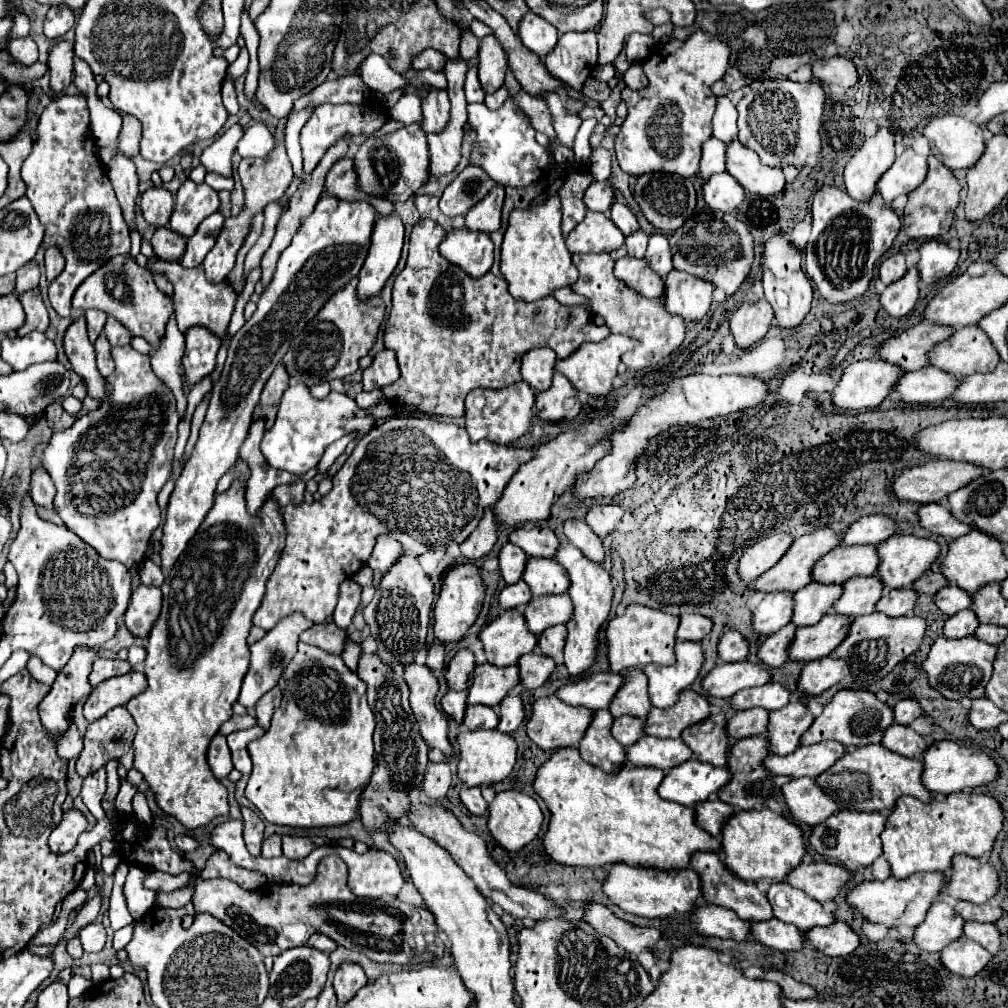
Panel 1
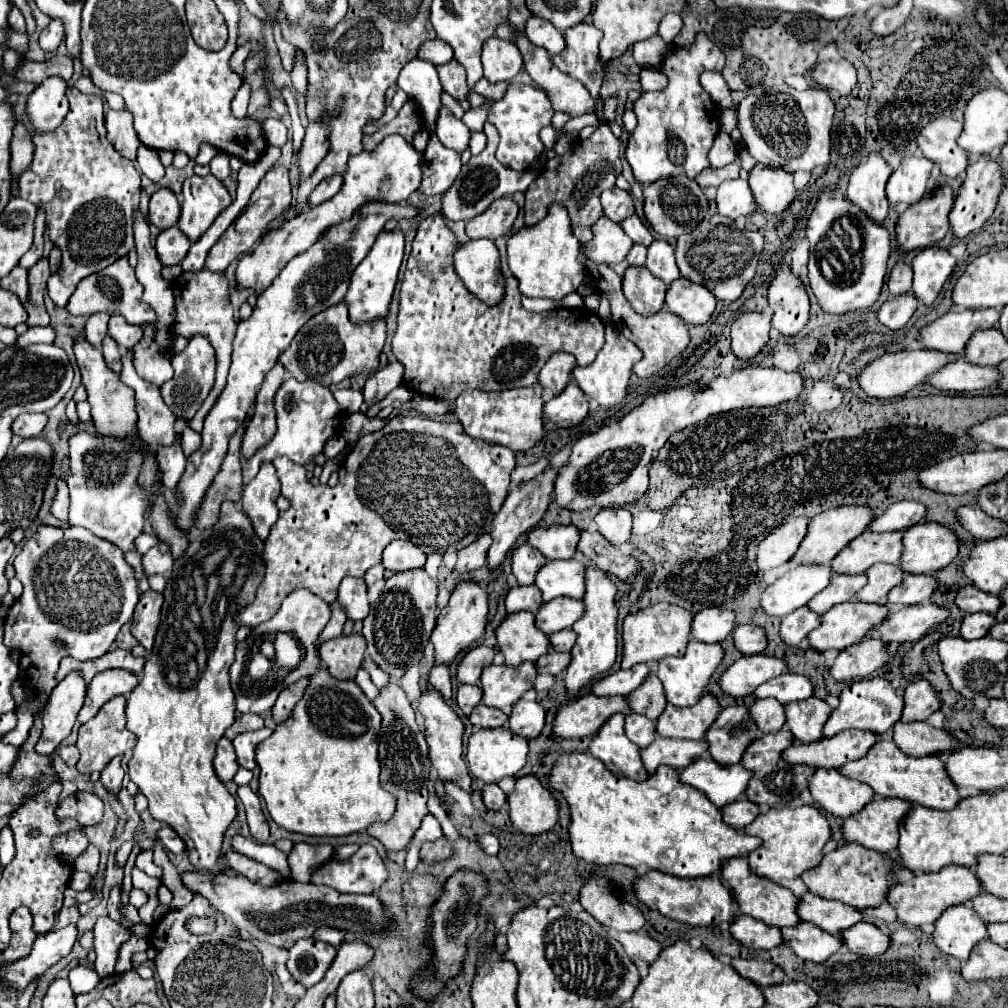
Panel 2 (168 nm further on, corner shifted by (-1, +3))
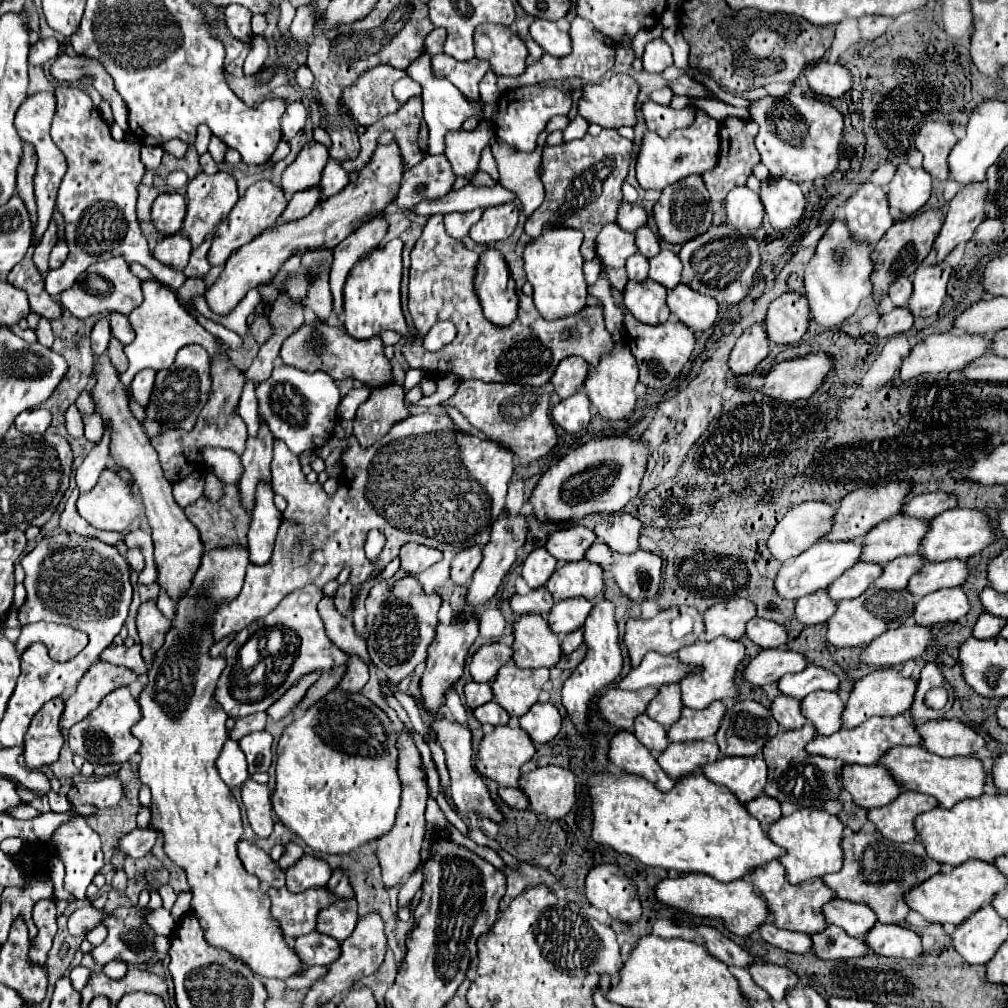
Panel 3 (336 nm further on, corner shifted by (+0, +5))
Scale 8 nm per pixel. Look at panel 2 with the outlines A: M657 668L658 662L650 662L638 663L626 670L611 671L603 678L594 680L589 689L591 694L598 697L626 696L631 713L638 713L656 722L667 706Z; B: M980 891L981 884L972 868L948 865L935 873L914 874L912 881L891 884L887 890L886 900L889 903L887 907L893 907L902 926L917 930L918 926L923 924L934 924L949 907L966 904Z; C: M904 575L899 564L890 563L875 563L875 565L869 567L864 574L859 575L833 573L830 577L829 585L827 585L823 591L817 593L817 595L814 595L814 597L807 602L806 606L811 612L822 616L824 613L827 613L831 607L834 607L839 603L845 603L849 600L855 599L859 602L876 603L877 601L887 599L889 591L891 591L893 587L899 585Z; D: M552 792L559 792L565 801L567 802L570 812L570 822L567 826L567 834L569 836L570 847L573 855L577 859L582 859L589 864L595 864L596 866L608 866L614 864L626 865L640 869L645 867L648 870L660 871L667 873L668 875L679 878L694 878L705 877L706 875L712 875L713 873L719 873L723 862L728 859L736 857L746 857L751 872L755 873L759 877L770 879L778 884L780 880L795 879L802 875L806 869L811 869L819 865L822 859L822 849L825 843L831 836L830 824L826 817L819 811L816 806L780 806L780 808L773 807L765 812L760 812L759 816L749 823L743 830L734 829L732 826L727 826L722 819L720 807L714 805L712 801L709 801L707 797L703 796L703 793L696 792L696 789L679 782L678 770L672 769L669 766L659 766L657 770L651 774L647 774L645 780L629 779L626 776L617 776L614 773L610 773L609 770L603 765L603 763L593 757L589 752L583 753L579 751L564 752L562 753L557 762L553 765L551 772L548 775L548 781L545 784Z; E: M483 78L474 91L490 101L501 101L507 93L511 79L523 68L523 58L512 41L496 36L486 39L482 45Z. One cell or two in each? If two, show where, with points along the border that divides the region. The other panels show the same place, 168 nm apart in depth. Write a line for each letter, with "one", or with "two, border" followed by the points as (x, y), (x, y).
A: two, border (648, 664), (649, 671), (642, 682), (626, 696)
B: one
C: two, border (864, 573), (866, 582), (854, 595), (855, 598)
D: two, border (741, 830), (755, 836), (759, 840), (759, 845), (745, 856)
E: two, border (483, 78), (490, 82), (509, 82)

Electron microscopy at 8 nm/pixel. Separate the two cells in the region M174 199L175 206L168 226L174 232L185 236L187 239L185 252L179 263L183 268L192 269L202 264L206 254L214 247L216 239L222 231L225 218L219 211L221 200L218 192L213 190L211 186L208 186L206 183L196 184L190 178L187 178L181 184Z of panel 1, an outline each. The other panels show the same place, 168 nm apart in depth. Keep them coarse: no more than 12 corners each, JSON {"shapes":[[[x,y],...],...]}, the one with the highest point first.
{"shapes":[[[187,178],[169,228],[186,239],[219,211],[218,192]],[[220,211],[204,219],[187,239],[179,263],[202,264],[216,244],[225,218]]]}

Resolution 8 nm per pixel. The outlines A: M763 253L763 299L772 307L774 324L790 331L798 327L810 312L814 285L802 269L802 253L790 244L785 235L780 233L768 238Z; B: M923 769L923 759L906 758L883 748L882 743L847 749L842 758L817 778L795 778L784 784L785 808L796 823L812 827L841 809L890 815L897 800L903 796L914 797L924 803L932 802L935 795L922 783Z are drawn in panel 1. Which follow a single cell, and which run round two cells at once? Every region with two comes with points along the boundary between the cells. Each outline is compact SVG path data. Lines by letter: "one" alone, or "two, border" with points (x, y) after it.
A: one
B: two, border (817, 778), (817, 783), (833, 797), (840, 809)

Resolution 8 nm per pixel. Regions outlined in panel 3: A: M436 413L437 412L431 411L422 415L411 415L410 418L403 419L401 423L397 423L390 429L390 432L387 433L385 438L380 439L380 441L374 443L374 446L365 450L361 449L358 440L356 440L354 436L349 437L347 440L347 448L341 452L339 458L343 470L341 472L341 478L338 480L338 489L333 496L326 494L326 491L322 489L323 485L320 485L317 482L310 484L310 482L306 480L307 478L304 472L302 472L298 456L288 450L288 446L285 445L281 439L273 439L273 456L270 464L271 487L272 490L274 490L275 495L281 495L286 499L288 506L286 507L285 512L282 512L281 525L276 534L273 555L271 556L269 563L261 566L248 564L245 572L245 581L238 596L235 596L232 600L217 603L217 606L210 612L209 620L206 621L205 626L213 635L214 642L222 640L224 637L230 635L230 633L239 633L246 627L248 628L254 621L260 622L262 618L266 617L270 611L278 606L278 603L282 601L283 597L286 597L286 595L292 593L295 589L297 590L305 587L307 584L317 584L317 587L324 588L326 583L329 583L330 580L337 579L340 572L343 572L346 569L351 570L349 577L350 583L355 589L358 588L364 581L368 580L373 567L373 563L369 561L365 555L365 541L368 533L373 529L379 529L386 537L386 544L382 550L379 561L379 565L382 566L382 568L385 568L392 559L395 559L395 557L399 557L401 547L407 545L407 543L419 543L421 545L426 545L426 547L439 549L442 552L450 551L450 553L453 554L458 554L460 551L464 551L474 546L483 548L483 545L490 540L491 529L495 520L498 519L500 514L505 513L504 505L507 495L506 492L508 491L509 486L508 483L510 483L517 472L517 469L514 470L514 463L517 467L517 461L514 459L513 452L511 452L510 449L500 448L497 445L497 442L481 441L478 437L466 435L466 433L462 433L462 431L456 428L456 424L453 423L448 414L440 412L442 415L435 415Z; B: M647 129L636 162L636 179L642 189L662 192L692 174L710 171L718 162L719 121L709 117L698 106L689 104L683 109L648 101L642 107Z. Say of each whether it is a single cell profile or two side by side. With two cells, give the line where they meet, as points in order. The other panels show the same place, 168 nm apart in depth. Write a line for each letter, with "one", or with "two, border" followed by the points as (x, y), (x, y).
A: one
B: two, border (698, 109), (690, 124), (672, 131), (664, 137), (648, 130)

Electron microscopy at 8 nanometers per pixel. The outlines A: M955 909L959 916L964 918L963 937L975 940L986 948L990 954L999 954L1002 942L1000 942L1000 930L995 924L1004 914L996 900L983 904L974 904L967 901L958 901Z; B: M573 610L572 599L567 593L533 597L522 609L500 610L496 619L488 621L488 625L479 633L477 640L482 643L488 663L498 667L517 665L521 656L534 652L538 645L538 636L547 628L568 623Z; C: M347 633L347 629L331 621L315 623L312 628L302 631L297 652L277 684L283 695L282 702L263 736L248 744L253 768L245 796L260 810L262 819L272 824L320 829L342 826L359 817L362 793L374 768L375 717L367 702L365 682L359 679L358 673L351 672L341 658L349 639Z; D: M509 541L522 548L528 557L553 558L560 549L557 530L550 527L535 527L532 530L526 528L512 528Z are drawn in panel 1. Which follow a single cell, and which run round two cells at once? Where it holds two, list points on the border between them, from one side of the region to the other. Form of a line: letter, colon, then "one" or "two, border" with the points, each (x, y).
A: two, border (965, 922), (973, 920), (994, 923)
B: two, border (522, 609), (527, 628), (536, 637)
C: two, border (299, 641), (310, 643), (324, 651), (340, 656)
D: one

